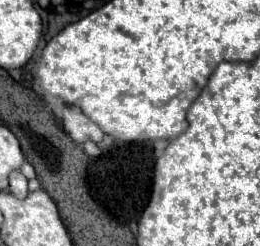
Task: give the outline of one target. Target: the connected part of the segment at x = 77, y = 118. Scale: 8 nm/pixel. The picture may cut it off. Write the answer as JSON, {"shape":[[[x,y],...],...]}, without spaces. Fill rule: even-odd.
{"shape":[[[63,105],[63,127],[65,127],[65,131],[67,131],[75,141],[87,141],[87,139],[91,139],[91,141],[99,143],[99,141],[103,139],[103,131],[101,131],[77,105]]]}

